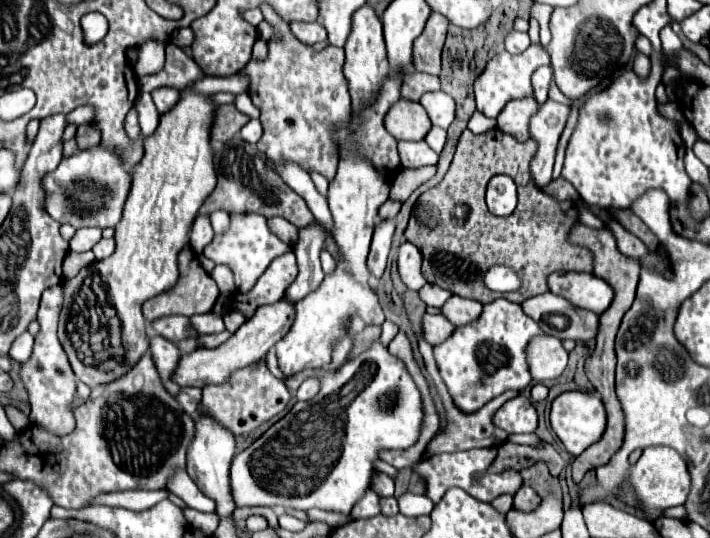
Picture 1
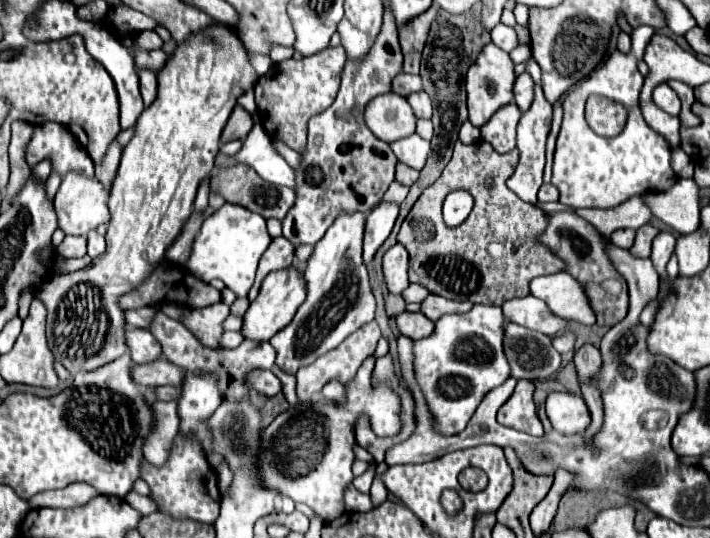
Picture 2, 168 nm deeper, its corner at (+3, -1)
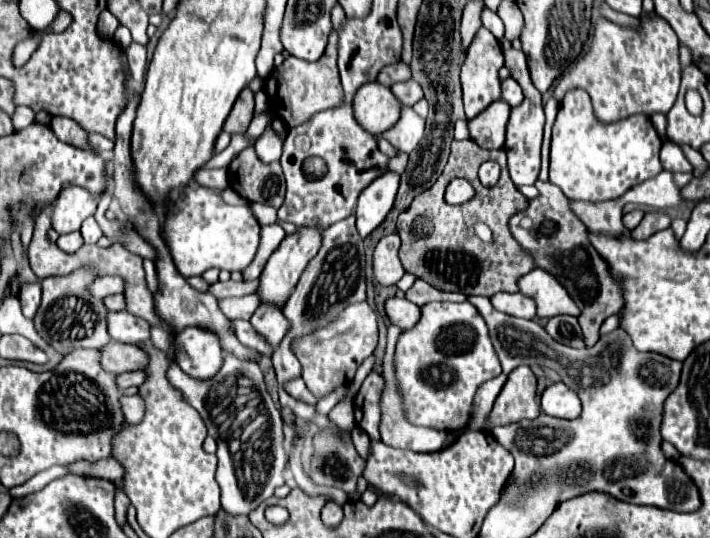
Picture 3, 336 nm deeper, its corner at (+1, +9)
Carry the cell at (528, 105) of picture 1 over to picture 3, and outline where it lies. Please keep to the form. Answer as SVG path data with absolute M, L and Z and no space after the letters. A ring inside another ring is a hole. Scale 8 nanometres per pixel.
M499 99L491 103L483 113L479 113L479 117L469 121L471 139L479 143L483 149L503 147L509 115L511 115L511 105L507 105L507 101Z

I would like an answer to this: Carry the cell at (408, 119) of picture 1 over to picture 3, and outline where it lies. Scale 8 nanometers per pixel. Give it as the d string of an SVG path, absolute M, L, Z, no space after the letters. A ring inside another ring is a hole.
M377 81L365 83L355 95L355 117L357 121L375 135L391 129L401 117L403 103L393 91Z

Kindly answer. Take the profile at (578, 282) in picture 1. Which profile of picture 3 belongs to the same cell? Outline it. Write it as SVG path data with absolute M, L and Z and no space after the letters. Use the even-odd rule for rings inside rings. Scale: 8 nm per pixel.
M533 269L523 275L519 279L519 291L537 301L537 317L555 317L563 313L577 317L581 313L567 289L545 269Z

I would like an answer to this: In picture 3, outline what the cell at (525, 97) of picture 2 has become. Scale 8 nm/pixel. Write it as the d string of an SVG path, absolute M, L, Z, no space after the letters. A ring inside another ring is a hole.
M513 77L503 81L503 97L501 99L505 99L513 107L517 107L523 101L523 89L521 89L521 85Z

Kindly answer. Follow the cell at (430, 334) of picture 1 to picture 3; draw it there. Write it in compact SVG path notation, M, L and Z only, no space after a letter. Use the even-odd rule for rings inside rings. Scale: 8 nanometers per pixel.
M399 297L387 299L385 311L387 311L391 323L401 329L411 329L421 319L421 307L417 307L415 303L411 303L407 299L399 299Z

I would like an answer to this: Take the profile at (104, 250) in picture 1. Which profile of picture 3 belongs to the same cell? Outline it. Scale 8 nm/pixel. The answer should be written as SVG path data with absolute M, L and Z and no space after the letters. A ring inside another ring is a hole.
M89 217L83 221L81 225L81 235L85 239L85 243L97 243L103 237L103 231L99 227L99 223L95 221L95 217Z

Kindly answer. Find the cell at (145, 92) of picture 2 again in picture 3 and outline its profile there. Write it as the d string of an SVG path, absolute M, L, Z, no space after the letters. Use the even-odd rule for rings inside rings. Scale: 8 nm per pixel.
M131 43L123 53L125 53L127 63L129 63L129 71L131 71L131 77L133 77L133 87L143 89L145 73L147 73L147 49L139 43Z

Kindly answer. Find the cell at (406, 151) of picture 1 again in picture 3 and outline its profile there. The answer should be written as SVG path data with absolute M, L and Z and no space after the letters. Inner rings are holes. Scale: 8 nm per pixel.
M403 107L399 123L393 125L393 129L387 129L381 137L385 137L395 149L403 153L411 153L425 133L425 121L411 109Z

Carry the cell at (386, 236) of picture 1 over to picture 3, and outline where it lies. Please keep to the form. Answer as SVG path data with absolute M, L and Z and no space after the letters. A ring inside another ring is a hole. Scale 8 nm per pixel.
M387 171L383 177L379 177L379 181L363 189L355 211L357 231L361 237L367 237L385 221L387 213L393 209L397 191L399 191L399 175L391 171Z

